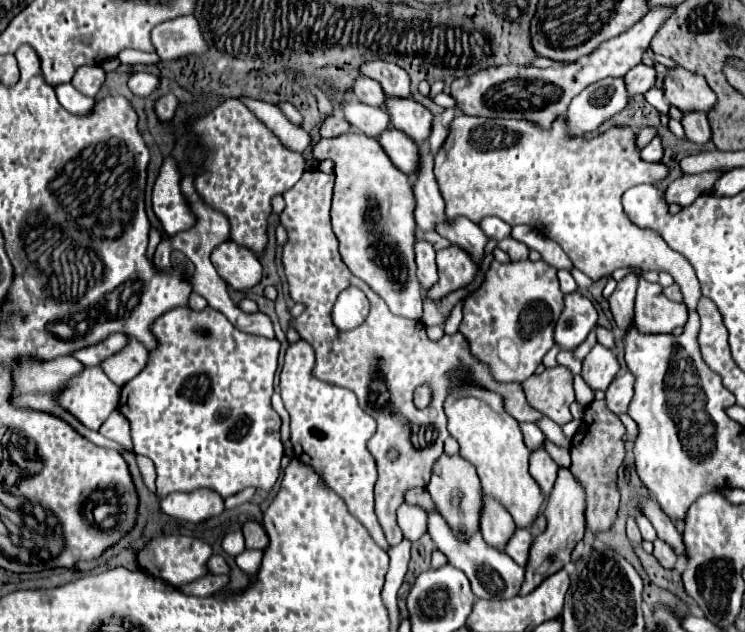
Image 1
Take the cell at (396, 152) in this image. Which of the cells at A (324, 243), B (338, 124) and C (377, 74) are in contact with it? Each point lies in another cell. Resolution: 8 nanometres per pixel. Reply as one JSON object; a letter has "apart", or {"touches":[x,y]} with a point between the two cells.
{"A":"apart","B":"apart","C":"apart"}

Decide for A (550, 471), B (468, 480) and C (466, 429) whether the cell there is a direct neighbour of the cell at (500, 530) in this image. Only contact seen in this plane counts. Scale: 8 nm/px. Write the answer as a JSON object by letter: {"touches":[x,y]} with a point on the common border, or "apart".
{"A":"apart","B":{"touches":[479,511]},"C":{"touches":[502,505]}}

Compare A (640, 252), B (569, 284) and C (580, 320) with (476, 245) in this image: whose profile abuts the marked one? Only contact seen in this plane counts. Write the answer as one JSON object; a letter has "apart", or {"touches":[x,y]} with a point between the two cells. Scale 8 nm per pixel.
{"A":{"touches":[464,217]},"B":"apart","C":"apart"}

